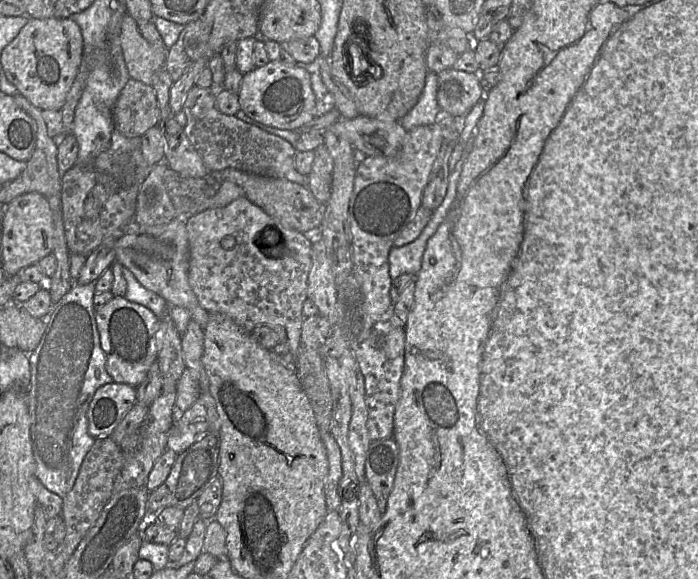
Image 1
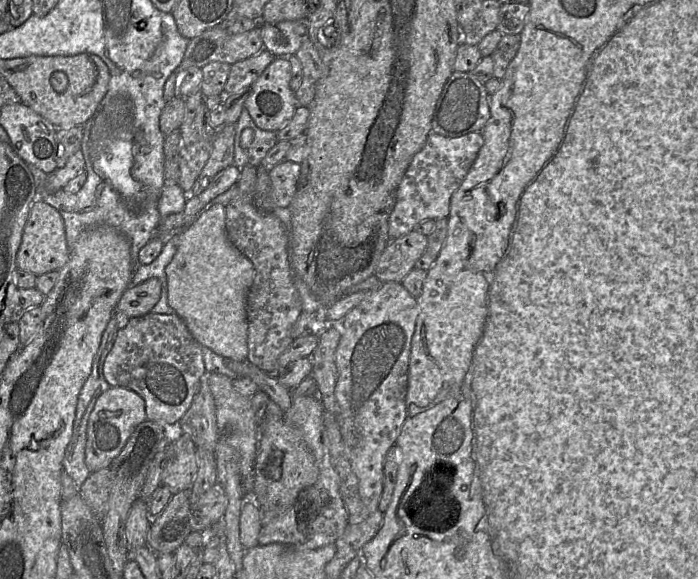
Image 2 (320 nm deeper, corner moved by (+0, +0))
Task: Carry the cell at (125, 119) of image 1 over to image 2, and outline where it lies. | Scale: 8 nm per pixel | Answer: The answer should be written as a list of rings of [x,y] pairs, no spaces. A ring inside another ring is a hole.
[[[214,26],[205,30],[199,36],[191,39],[184,53],[184,57],[180,65],[171,73],[164,85],[164,99],[170,101],[178,95],[176,78],[179,73],[191,67],[202,68],[205,65],[219,61],[234,64],[238,61],[249,58],[258,54],[264,49],[263,41],[261,38],[261,30],[259,26],[250,31],[238,34],[228,33],[226,27]]]

